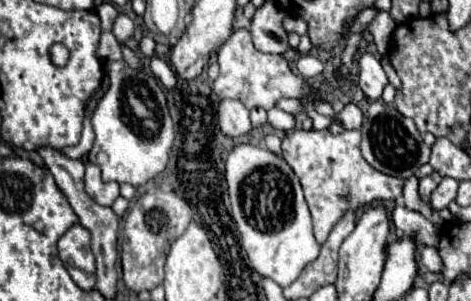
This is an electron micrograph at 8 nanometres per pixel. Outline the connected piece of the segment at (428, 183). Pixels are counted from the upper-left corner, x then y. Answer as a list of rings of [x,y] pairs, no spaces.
[[[431,172],[429,176],[421,178],[421,180],[419,180],[419,190],[421,190],[421,196],[423,196],[425,200],[429,200],[431,192],[437,188],[437,184],[439,184],[439,182],[441,182],[441,176],[439,176],[437,172]]]

